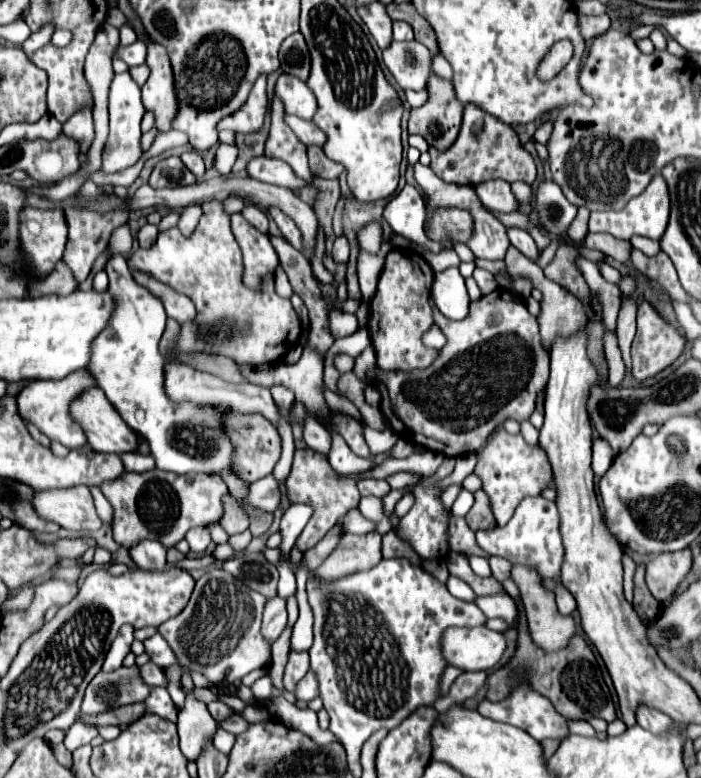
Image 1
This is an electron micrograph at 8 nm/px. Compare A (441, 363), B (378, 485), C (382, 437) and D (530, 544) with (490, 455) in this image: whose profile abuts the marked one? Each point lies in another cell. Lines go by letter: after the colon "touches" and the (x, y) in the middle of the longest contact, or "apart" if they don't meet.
A: touches (488, 438)
B: apart
C: apart
D: touches (516, 508)

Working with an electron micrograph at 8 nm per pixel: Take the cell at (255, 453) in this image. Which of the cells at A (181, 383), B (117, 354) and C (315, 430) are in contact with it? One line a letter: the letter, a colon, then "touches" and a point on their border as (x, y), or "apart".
A: touches (253, 413)
B: touches (231, 442)
C: apart

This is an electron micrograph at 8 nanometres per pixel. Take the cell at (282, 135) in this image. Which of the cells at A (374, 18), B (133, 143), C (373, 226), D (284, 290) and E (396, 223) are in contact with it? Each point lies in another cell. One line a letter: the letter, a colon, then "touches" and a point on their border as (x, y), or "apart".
A: apart
B: apart
C: apart
D: apart
E: apart

